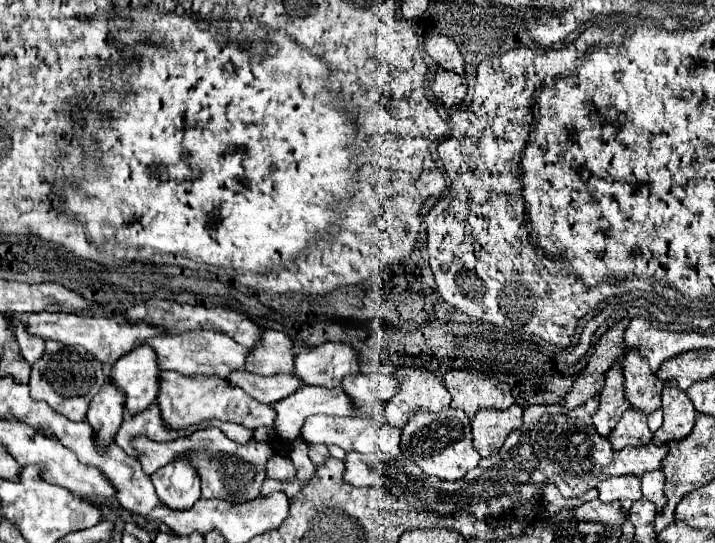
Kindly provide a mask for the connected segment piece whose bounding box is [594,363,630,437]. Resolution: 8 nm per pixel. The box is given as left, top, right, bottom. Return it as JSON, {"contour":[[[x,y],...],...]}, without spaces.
{"contour":[[[616,363],[606,377],[604,389],[600,393],[600,407],[594,415],[594,427],[600,435],[608,437],[608,431],[616,427],[620,415],[630,407],[630,401],[624,393],[624,373],[622,365]]]}

